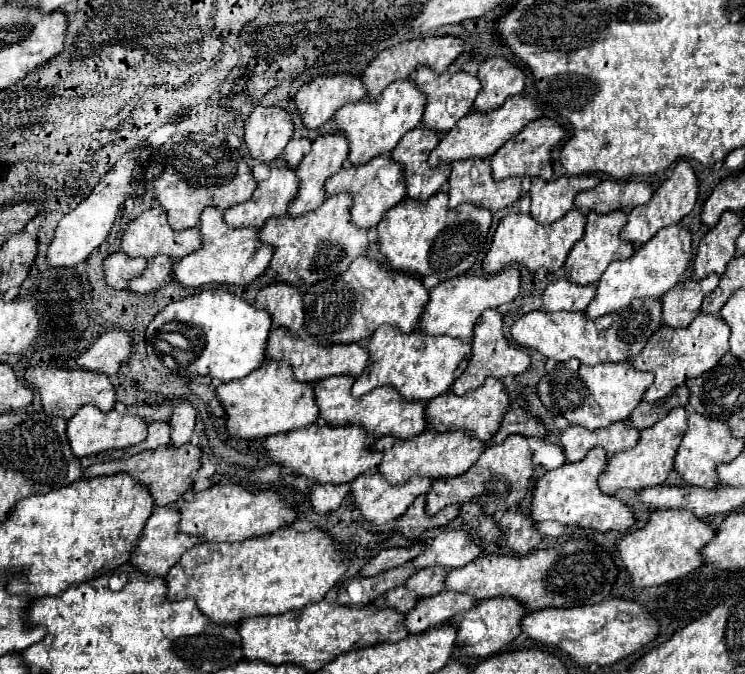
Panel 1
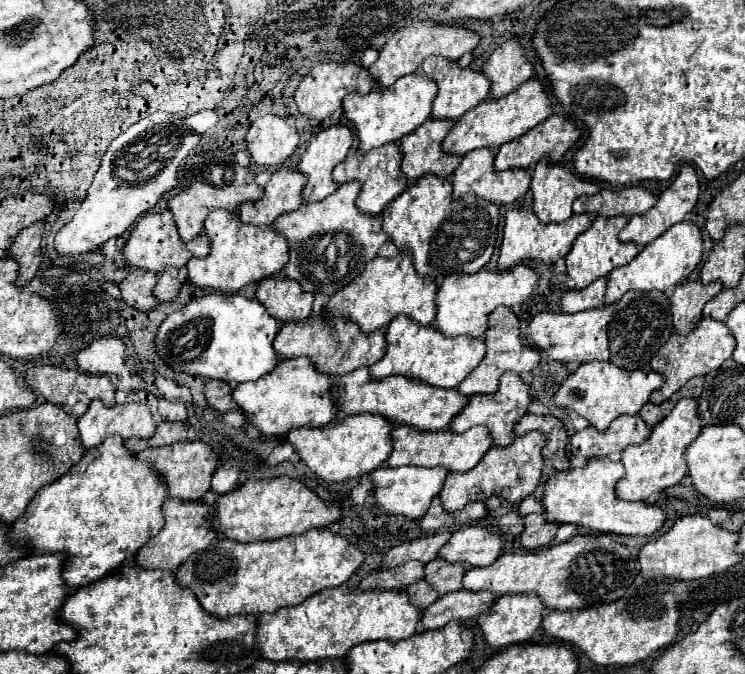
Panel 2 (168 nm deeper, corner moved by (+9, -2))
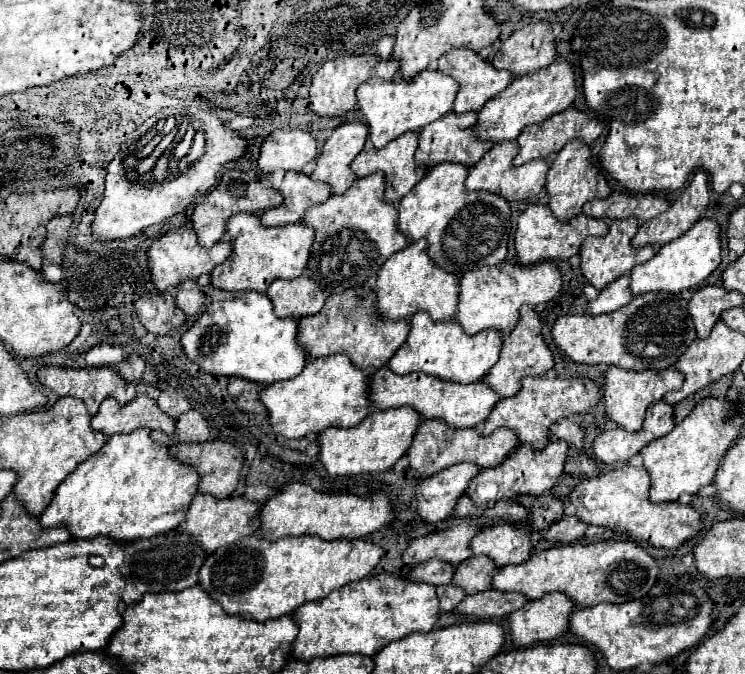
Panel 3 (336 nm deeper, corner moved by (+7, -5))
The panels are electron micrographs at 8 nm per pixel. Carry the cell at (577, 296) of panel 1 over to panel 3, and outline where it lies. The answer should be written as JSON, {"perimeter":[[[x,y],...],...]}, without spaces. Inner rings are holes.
{"perimeter":[[[630,276],[618,278],[616,282],[612,282],[610,286],[606,286],[598,300],[588,302],[588,312],[590,314],[606,314],[606,312],[614,312],[624,308],[626,304],[630,304],[634,298],[634,294],[630,292]]]}

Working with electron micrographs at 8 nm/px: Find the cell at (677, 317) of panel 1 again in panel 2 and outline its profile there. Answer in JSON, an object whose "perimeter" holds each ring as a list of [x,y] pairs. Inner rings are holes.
{"perimeter":[[[688,281],[676,285],[670,295],[670,313],[674,321],[674,331],[678,335],[688,335],[702,317],[702,307],[722,289],[722,283],[712,281],[708,285],[700,281]]]}

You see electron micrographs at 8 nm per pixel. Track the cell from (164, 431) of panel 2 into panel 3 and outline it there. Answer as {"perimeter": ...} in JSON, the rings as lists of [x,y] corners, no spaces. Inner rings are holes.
{"perimeter":[[[188,410],[176,420],[176,442],[206,442],[210,428],[198,410]]]}

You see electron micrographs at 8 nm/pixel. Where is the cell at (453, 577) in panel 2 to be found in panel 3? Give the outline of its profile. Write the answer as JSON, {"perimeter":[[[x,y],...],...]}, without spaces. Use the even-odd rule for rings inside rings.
{"perimeter":[[[486,554],[472,556],[468,562],[458,564],[456,578],[452,580],[452,584],[464,586],[464,590],[468,594],[492,590],[492,576],[494,576],[496,568],[498,566],[494,564],[494,560],[488,558]]]}

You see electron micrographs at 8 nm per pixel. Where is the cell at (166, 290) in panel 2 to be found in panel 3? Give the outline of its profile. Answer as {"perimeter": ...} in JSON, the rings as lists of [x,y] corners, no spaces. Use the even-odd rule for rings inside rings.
{"perimeter":[[[188,280],[188,282],[182,282],[178,286],[178,292],[176,292],[176,302],[178,302],[178,308],[186,314],[186,316],[194,316],[202,310],[202,304],[204,304],[204,296],[198,288],[198,284],[194,280]]]}

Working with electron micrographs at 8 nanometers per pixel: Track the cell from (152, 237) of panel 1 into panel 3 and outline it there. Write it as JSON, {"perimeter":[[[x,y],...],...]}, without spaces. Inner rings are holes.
{"perimeter":[[[182,226],[178,230],[170,230],[160,240],[154,240],[150,250],[148,250],[150,268],[152,268],[152,282],[156,284],[156,288],[160,292],[172,290],[184,280],[198,280],[202,274],[212,274],[212,270],[218,264],[222,264],[224,260],[228,260],[230,254],[232,254],[232,244],[228,240],[222,240],[212,248],[202,248],[198,244],[196,234],[194,234],[192,228]]]}

